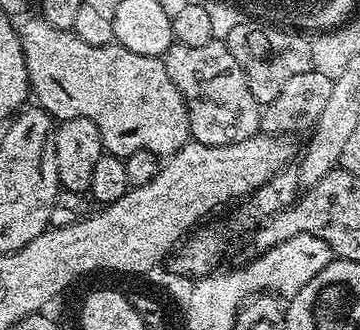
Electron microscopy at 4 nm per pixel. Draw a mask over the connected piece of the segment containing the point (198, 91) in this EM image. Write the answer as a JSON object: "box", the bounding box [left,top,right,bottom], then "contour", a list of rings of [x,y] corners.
{"box":[162,41,262,147],"contour":[[[173,41],[162,58],[166,73],[170,73],[170,81],[174,81],[178,93],[182,93],[184,98],[188,110],[188,133],[195,142],[215,147],[234,145],[258,134],[262,105],[254,101],[254,93],[250,93],[250,85],[246,85],[246,73],[242,73],[242,65],[234,61],[234,53],[230,53],[227,42],[213,41],[206,45],[187,47]]]}

